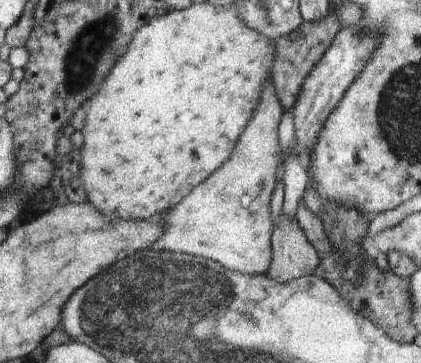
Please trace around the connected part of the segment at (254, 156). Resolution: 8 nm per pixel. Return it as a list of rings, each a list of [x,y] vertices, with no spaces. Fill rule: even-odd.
[[[268,80],[262,88],[258,108],[244,127],[231,157],[218,167],[198,188],[190,192],[178,204],[158,217],[163,226],[162,236],[153,244],[154,251],[168,251],[198,255],[221,264],[231,271],[247,275],[266,275],[271,265],[271,234],[274,228],[270,217],[270,198],[275,188],[277,171],[281,165],[281,146],[277,135],[283,108],[276,96],[273,82]]]

